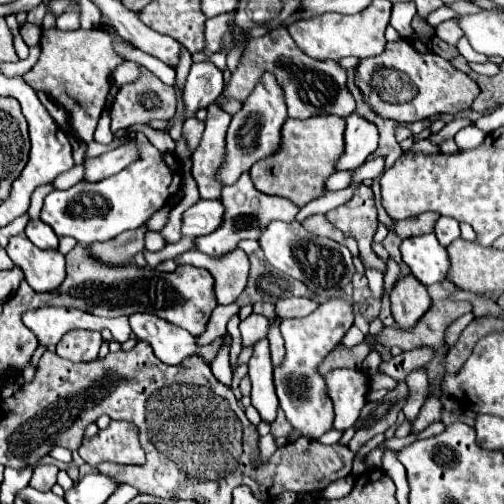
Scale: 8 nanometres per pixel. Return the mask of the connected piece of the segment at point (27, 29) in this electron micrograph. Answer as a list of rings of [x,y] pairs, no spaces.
[[[27,23],[25,27],[21,27],[21,35],[23,35],[23,41],[27,43],[27,47],[35,47],[41,37],[41,27]]]

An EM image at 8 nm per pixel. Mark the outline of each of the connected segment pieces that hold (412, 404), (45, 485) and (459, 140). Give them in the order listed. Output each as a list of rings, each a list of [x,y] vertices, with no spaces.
[[[417,369],[407,377],[407,391],[409,391],[409,403],[403,407],[403,413],[413,423],[413,419],[417,417],[419,409],[423,407],[423,403],[427,399],[427,393],[429,393],[425,369]]]
[[[37,465],[33,471],[33,477],[29,481],[29,487],[37,489],[37,491],[51,491],[51,487],[55,485],[57,473],[59,473],[59,469],[55,465]]]
[[[469,125],[465,129],[461,129],[457,135],[455,135],[455,143],[459,149],[473,149],[473,147],[479,147],[485,139],[485,133],[481,129],[477,129],[475,125]]]

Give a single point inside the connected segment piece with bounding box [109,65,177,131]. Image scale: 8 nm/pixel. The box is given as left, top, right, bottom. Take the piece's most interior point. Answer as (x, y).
(146, 99)

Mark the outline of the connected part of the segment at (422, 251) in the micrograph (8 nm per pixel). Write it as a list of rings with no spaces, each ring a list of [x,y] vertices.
[[[435,233],[405,239],[401,243],[401,257],[411,269],[411,275],[423,285],[443,281],[449,271],[447,249],[439,245]]]

